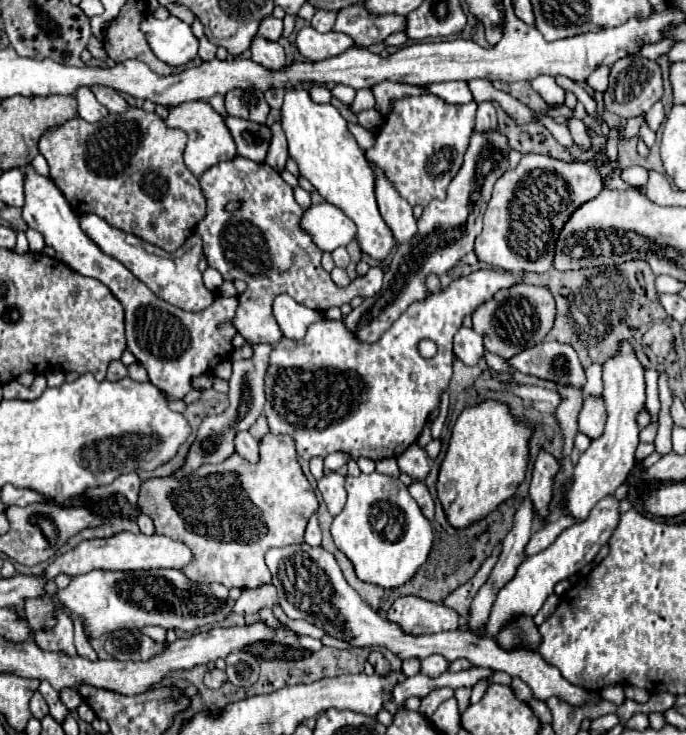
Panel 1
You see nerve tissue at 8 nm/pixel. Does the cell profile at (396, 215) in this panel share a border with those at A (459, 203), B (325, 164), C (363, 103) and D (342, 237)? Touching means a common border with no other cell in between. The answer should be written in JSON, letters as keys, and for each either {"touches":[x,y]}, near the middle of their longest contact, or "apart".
{"A":{"touches":[413,235]},"B":{"touches":[378,206]},"C":"apart","D":"apart"}

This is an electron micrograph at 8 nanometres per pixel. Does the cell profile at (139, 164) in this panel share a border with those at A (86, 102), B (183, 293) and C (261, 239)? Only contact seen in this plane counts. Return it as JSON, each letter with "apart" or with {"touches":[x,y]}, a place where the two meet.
{"A":{"touches":[89,121]},"B":{"touches":[134,234]},"C":{"touches":[205,205]}}

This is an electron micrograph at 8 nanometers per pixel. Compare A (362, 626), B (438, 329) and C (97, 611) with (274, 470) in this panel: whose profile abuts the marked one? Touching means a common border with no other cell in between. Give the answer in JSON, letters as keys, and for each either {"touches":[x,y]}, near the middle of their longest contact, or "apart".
{"A":{"touches":[272,548]},"B":{"touches":[290,437]},"C":{"touches":[203,583]}}

